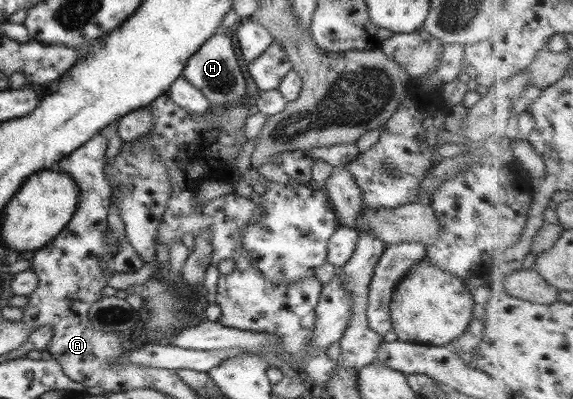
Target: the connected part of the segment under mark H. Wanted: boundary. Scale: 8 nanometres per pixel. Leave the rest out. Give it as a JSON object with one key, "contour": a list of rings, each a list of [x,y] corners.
{"contour":[[[216,32],[187,60],[180,73],[193,88],[196,88],[208,101],[211,107],[229,106],[237,98],[245,94],[245,82],[235,59],[232,35],[225,32]]]}

